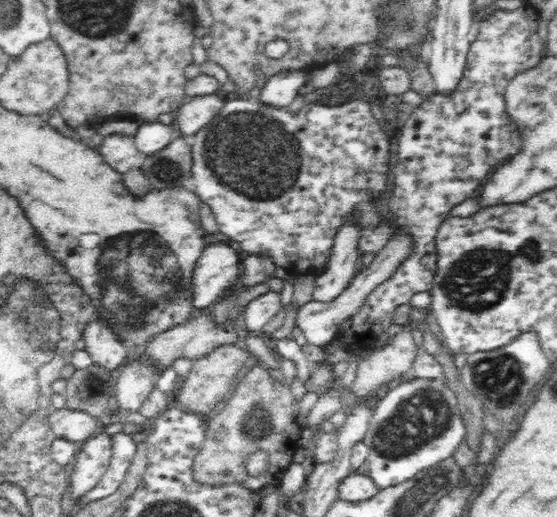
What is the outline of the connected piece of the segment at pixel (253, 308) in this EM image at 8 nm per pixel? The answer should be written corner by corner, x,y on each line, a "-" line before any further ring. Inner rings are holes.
270,289
268,293
259,295
259,297
247,303
243,312
247,333
252,334
261,331
266,323
275,318
279,309
281,309
279,294

